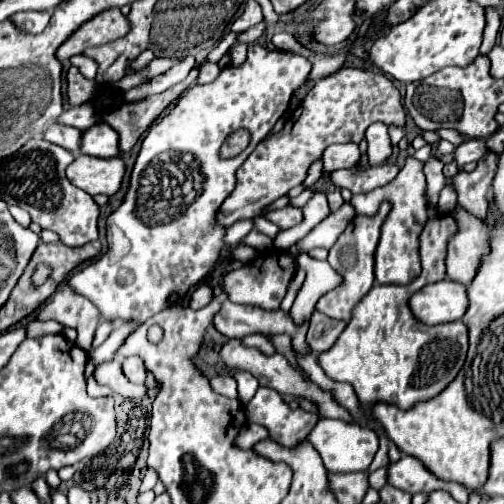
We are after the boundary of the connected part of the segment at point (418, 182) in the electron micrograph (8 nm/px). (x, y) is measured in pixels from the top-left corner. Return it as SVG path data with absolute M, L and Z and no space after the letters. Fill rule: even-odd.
M407 158L407 164L393 182L379 188L385 200L391 202L391 212L381 226L381 238L375 252L375 278L379 284L409 284L421 272L419 264L419 234L427 220L425 204L425 176L421 172L423 162Z

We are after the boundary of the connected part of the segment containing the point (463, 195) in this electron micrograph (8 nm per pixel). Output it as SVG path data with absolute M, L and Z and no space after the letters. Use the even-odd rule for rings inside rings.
M487 152L479 166L473 172L459 172L453 178L447 178L447 186L453 186L457 192L457 204L475 218L487 218L487 200L485 194L491 188L493 176L497 170L497 156Z

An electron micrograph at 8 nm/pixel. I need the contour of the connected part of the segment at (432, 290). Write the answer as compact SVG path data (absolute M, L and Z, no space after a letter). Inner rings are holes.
M445 278L415 292L409 300L409 306L417 320L435 326L461 320L469 308L469 298L463 284Z

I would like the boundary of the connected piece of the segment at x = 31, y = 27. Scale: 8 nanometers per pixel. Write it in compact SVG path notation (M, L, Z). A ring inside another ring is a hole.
M21 12L21 16L11 16L11 20L17 22L17 26L21 26L29 34L43 32L45 26L49 24L49 18L51 18L49 12Z

